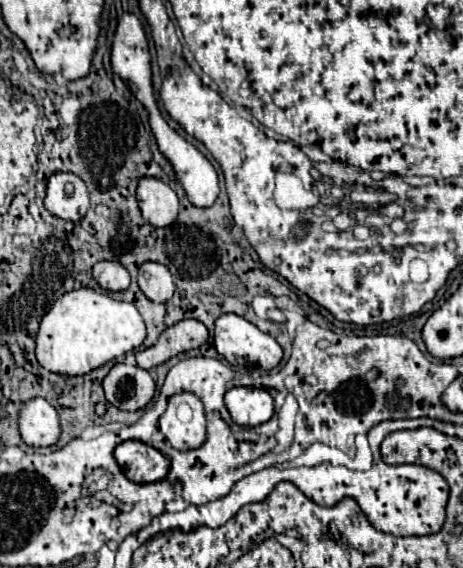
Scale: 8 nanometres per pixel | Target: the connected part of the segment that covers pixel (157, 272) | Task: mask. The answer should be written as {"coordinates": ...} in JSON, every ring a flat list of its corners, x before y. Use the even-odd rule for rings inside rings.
{"coordinates":[[154,261,142,263,140,273,138,273,138,285,142,293,156,303,166,303,174,295,174,281,170,271]]}

